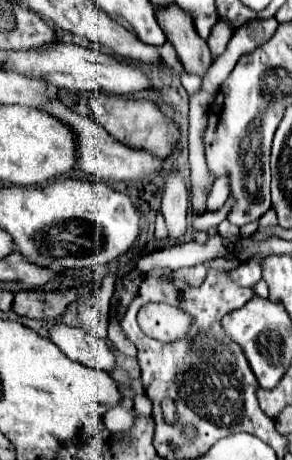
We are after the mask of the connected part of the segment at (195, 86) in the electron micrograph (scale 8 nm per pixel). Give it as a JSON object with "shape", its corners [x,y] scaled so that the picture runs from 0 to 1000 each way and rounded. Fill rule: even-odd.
{"shape":[[[627,159],[620,180],[627,180],[627,189],[640,193],[640,202],[647,202],[647,207],[661,207],[661,202],[675,202],[675,198],[688,193],[688,167],[675,167],[675,163]]]}

